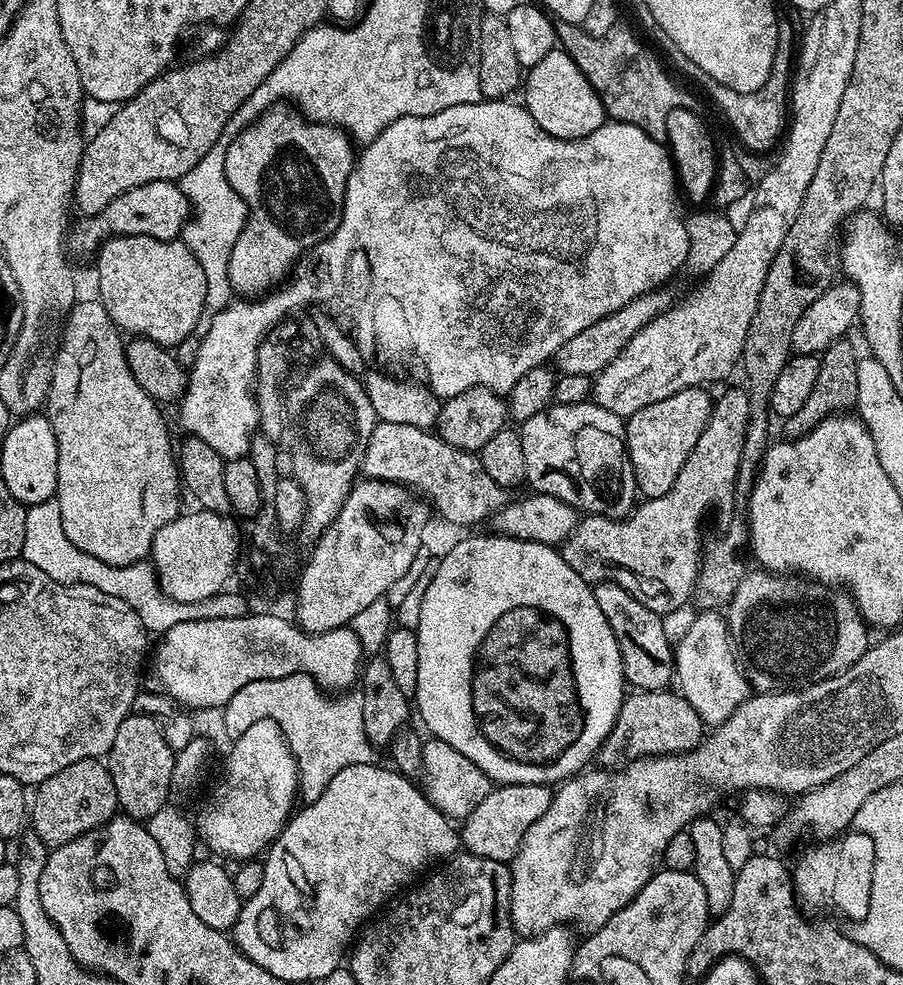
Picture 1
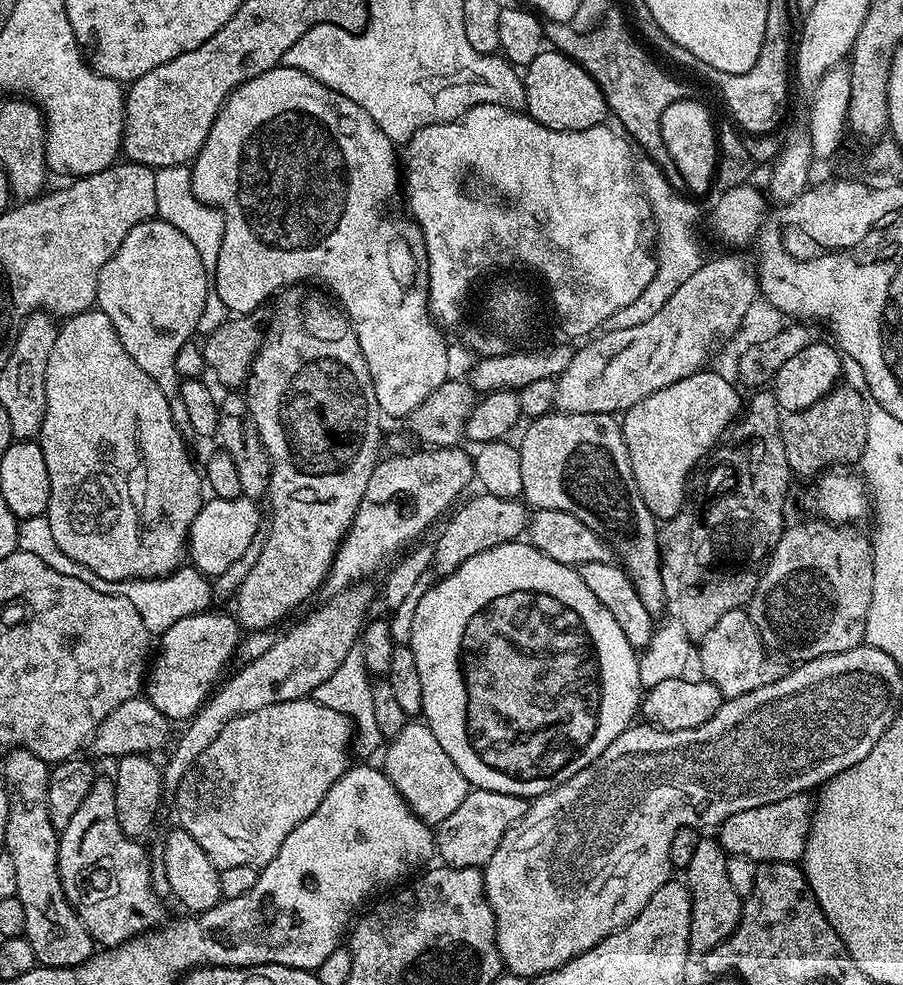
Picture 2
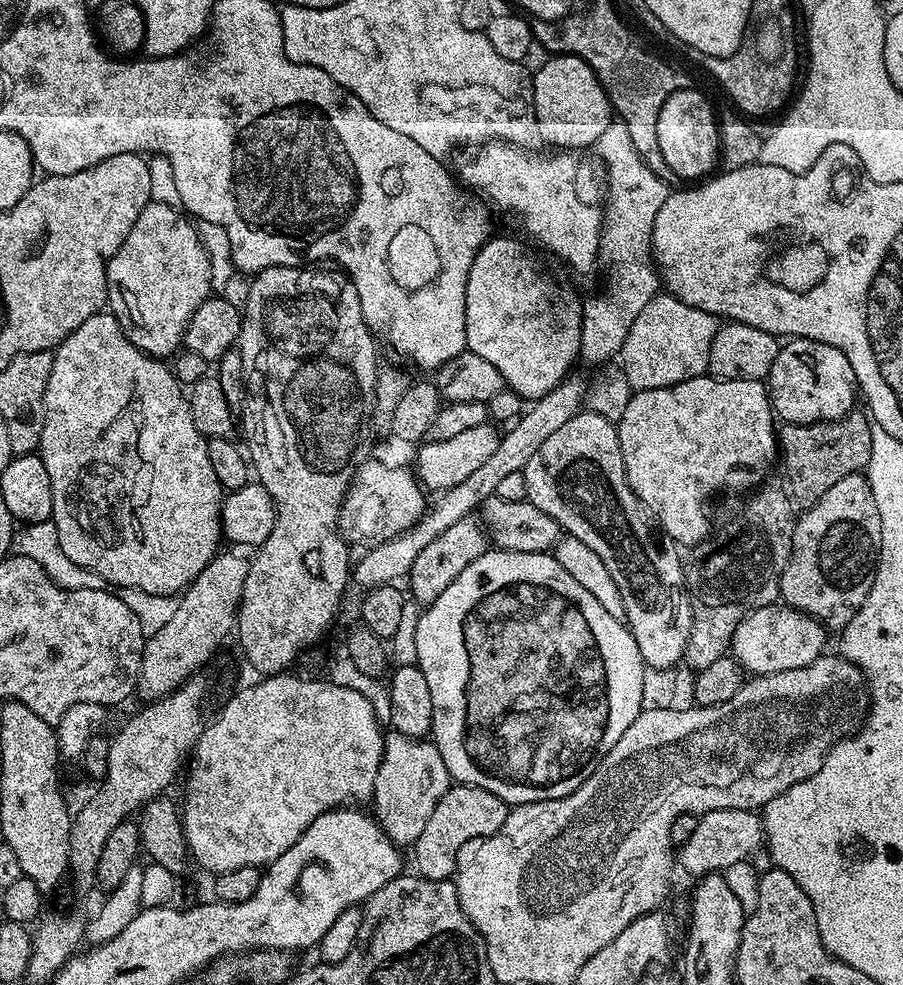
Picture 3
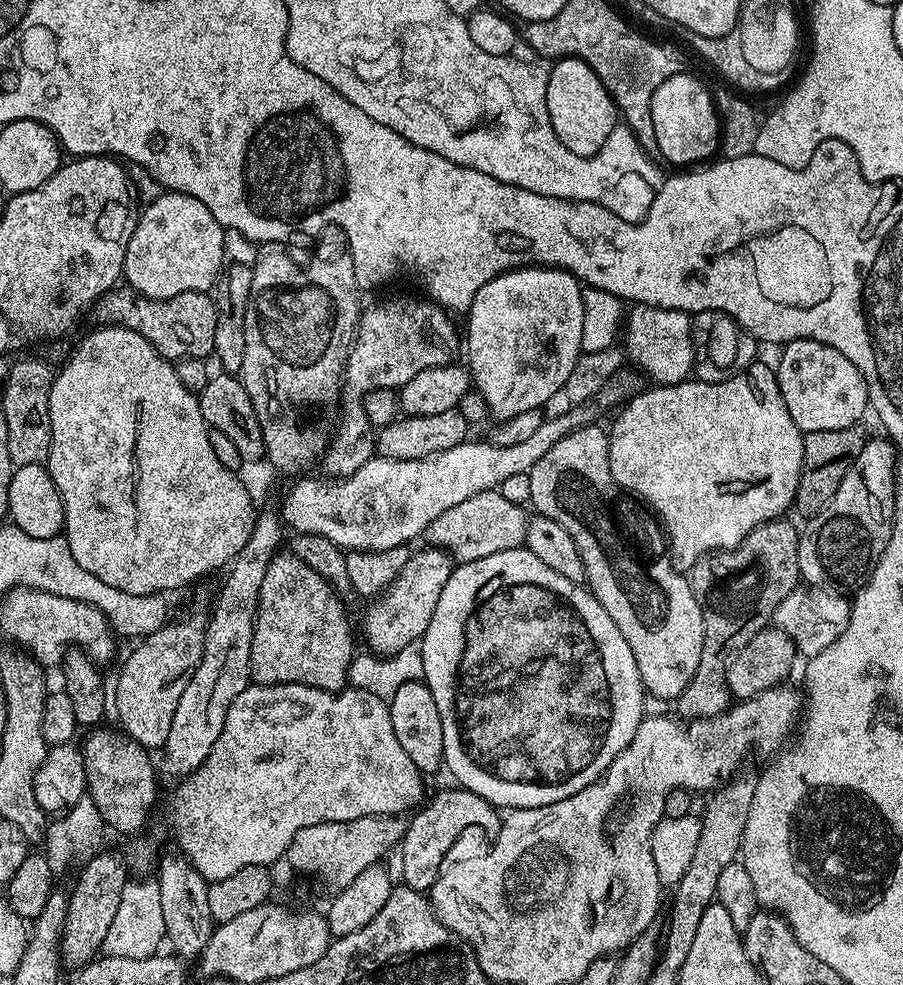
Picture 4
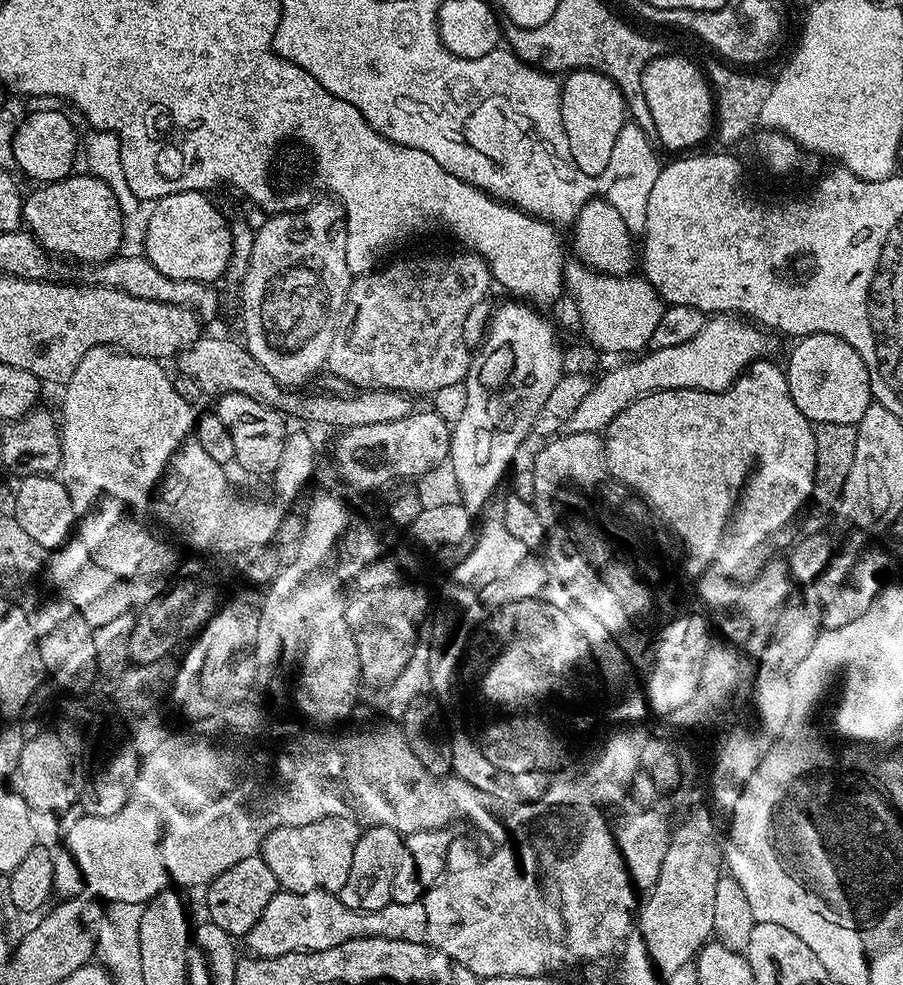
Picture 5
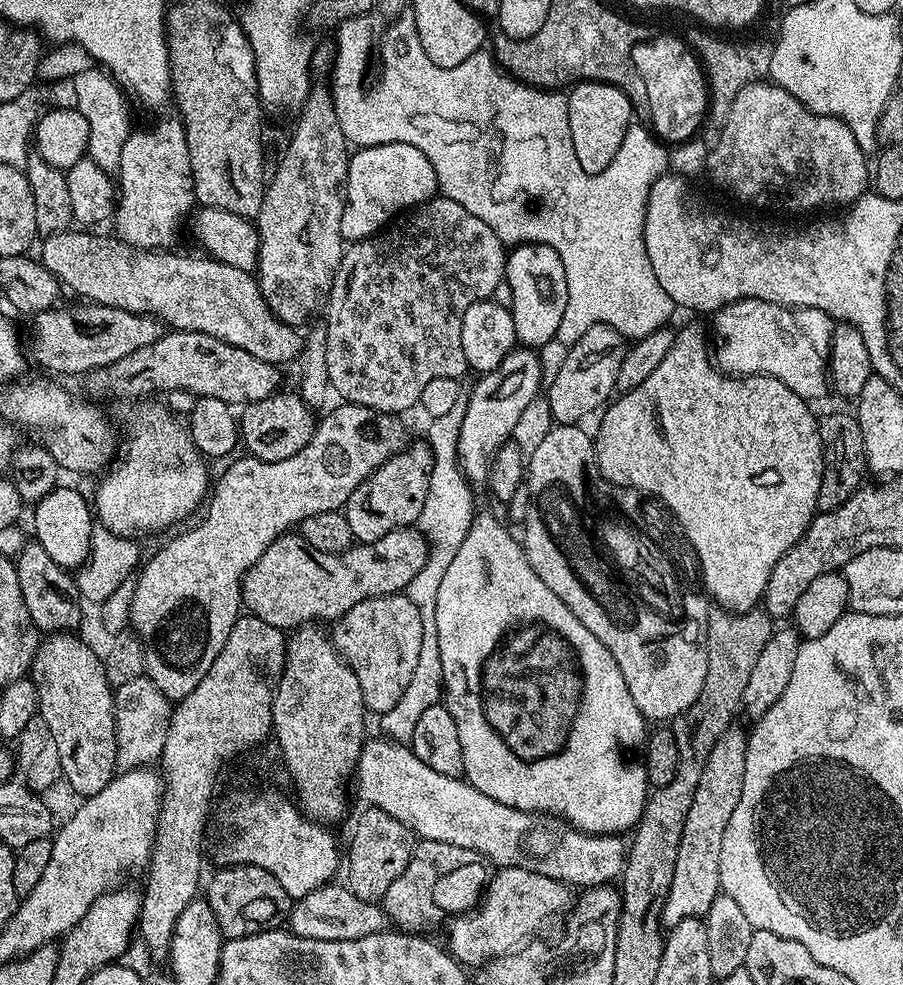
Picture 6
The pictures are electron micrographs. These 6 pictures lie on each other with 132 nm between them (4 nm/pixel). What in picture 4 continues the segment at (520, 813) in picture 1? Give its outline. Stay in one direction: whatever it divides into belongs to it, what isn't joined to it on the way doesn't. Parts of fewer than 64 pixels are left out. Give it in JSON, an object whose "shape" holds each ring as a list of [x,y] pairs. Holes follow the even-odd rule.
{"shape":[[[451,787],[445,792],[438,793],[432,801],[429,799],[411,817],[413,820],[407,821],[404,839],[398,845],[398,852],[404,855],[403,883],[419,892],[427,893],[431,889],[432,883],[438,878],[441,868],[446,863],[446,857],[449,855],[447,852],[455,846],[456,839],[459,838],[460,831],[464,828],[464,820],[476,828],[481,828],[488,835],[488,838],[494,838],[500,832],[502,816],[495,804],[486,802],[486,798],[482,798],[465,788]]]}

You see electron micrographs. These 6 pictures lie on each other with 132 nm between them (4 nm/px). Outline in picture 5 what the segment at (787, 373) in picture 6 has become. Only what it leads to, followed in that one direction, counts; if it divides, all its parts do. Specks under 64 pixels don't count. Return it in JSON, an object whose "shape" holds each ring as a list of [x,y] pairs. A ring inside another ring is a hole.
{"shape":[[[712,314],[705,319],[702,330],[682,346],[654,348],[637,355],[629,364],[612,368],[600,381],[593,383],[578,410],[571,414],[564,432],[603,433],[626,406],[652,392],[693,388],[703,392],[724,392],[768,348],[769,333],[736,314]]]}

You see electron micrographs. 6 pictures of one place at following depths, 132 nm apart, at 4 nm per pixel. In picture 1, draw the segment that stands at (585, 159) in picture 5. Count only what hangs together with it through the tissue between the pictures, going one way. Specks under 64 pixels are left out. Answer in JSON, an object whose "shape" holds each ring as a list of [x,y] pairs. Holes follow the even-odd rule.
{"shape":[[[554,50],[546,54],[542,62],[527,69],[526,79],[522,84],[523,92],[522,103],[534,118],[534,122],[538,122],[538,126],[542,126],[542,130],[546,130],[546,134],[554,138],[586,138],[606,123],[603,102],[598,98],[594,86],[590,86],[586,74],[578,70],[574,58],[570,58],[566,51]]]}

